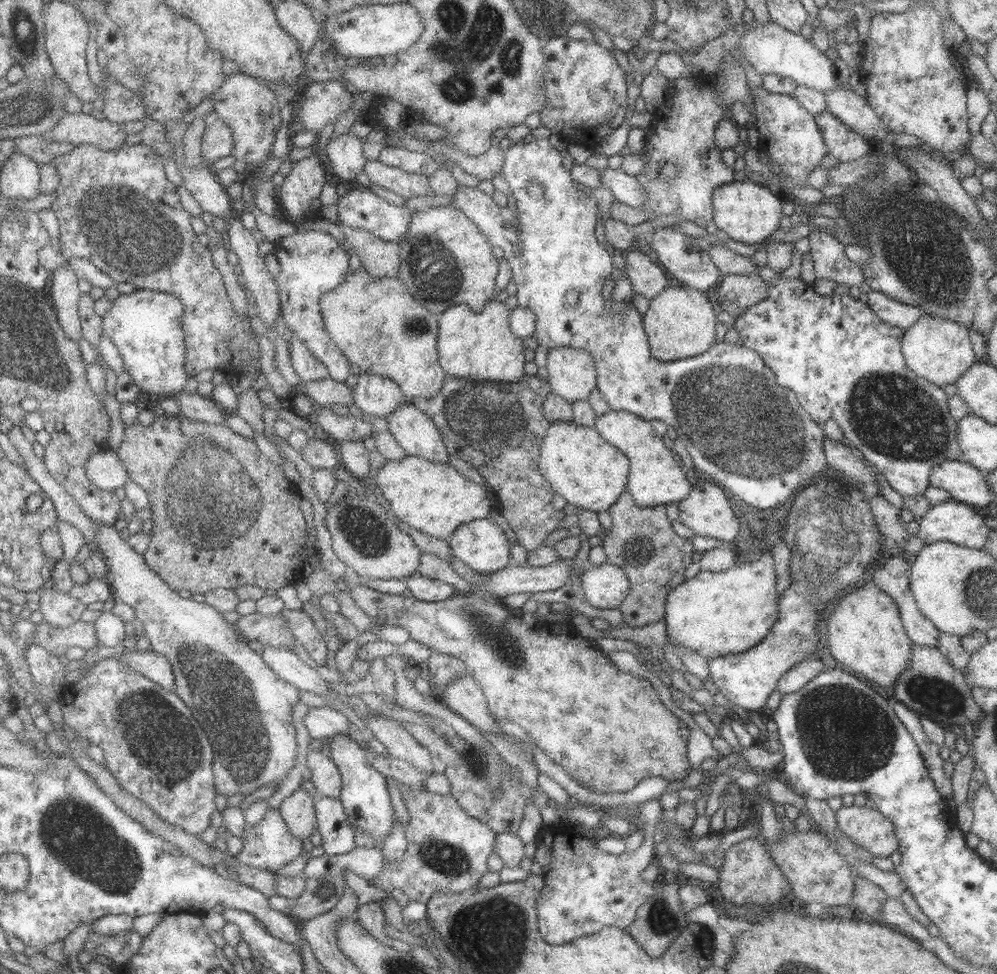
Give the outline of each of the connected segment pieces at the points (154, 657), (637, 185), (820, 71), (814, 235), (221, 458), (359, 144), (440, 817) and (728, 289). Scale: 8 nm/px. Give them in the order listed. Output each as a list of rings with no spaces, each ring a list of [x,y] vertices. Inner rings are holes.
[[[153,649],[126,651],[126,654],[119,658],[121,662],[133,668],[136,672],[150,677],[158,684],[170,691],[176,692],[177,682],[174,667],[169,658],[162,653],[157,653]]]
[[[620,168],[603,170],[602,182],[602,186],[608,187],[613,192],[616,200],[632,208],[640,208],[647,199],[646,191],[636,176],[628,175]]]
[[[751,22],[752,27],[746,30],[741,36],[738,46],[744,47],[744,60],[749,62],[763,76],[765,74],[777,74],[780,77],[792,78],[798,85],[807,86],[826,94],[834,90],[838,85],[839,74],[832,65],[832,61],[825,55],[825,52],[818,50],[812,40],[807,40],[800,33],[790,32],[782,28],[776,22]]]
[[[814,228],[807,237],[811,246],[808,253],[815,261],[816,279],[827,278],[832,282],[860,287],[865,281],[863,269],[846,257],[845,245],[835,237],[834,231]]]
[[[160,413],[156,424],[146,426],[141,422],[134,426],[127,426],[124,440],[117,453],[125,462],[126,468],[130,472],[130,477],[136,483],[140,483],[151,498],[151,506],[154,521],[152,530],[153,541],[145,557],[149,565],[157,572],[172,588],[176,590],[189,590],[194,595],[206,596],[210,591],[218,588],[238,589],[244,585],[256,585],[266,589],[276,589],[279,591],[288,585],[294,585],[300,580],[306,581],[309,575],[308,562],[301,560],[301,555],[306,550],[308,544],[308,520],[302,510],[302,489],[300,484],[290,480],[284,472],[284,467],[272,461],[270,456],[266,456],[260,446],[256,444],[254,438],[247,438],[234,432],[226,425],[211,424],[203,421],[196,421],[185,415],[170,416]]]
[[[348,132],[338,138],[331,138],[326,148],[334,173],[353,187],[357,185],[359,176],[367,170],[369,163],[366,141]]]
[[[406,785],[403,796],[411,816],[411,821],[406,828],[409,847],[397,863],[387,862],[386,868],[383,873],[380,873],[380,878],[374,885],[379,888],[381,894],[388,894],[391,890],[400,889],[411,900],[426,904],[429,904],[433,897],[442,891],[444,893],[466,893],[477,888],[482,882],[482,878],[490,872],[488,858],[496,853],[500,834],[484,821],[472,817],[452,792],[445,795],[430,792],[428,789],[409,791],[408,787],[409,785]]]
[[[726,274],[716,287],[722,310],[732,317],[767,298],[769,282],[757,274]]]

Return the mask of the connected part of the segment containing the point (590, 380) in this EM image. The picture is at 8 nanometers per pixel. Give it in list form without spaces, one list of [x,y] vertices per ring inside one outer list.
[[[570,346],[554,348],[549,352],[547,368],[553,392],[566,398],[569,402],[576,403],[587,400],[597,388],[597,364],[593,360],[593,356],[586,350],[570,348]]]

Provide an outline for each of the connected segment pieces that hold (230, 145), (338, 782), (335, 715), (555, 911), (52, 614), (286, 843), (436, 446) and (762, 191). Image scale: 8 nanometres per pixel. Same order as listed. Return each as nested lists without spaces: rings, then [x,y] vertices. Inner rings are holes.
[[[214,110],[206,116],[208,128],[203,143],[203,153],[208,164],[230,156],[237,150],[235,130]]]
[[[310,749],[307,766],[313,772],[312,781],[320,797],[342,798],[345,781],[341,768],[332,756]]]
[[[312,707],[309,709],[305,724],[313,739],[333,738],[340,732],[348,733],[350,720],[344,708]]]
[[[658,800],[639,803],[639,809],[642,817],[645,818],[645,834],[642,845],[634,852],[624,851],[623,854],[608,854],[599,850],[578,832],[573,831],[575,824],[571,827],[563,829],[562,824],[551,826],[542,830],[537,838],[537,853],[535,859],[542,866],[546,878],[546,892],[538,899],[538,909],[541,915],[541,931],[546,940],[555,945],[572,944],[578,939],[584,938],[586,935],[596,935],[605,927],[616,927],[628,930],[629,926],[635,921],[638,909],[648,899],[652,899],[660,886],[666,884],[669,877],[660,875],[654,882],[642,880],[642,873],[649,866],[650,860],[655,857],[654,836],[657,833],[656,826],[664,815],[662,806]],[[564,832],[564,836],[560,836],[560,846],[550,846],[551,838]]]
[[[44,589],[40,595],[40,610],[44,614],[44,620],[55,628],[74,626],[82,620],[84,610],[90,608],[68,591]]]
[[[281,809],[272,810],[258,826],[248,824],[243,841],[245,849],[238,856],[240,862],[275,873],[304,852],[304,842],[294,836]]]
[[[413,402],[404,404],[396,414],[387,418],[390,430],[410,454],[450,462],[451,452],[437,422]]]
[[[730,181],[714,189],[713,219],[729,238],[744,244],[759,244],[776,232],[782,218],[782,200],[768,186],[752,181]]]

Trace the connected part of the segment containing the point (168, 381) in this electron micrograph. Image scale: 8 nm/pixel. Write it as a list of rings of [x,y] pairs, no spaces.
[[[137,289],[133,293],[120,295],[114,300],[115,305],[110,314],[105,316],[105,333],[120,348],[126,362],[126,372],[134,379],[142,392],[152,395],[173,396],[186,391],[190,384],[189,346],[185,330],[185,302],[176,295],[158,290]]]

